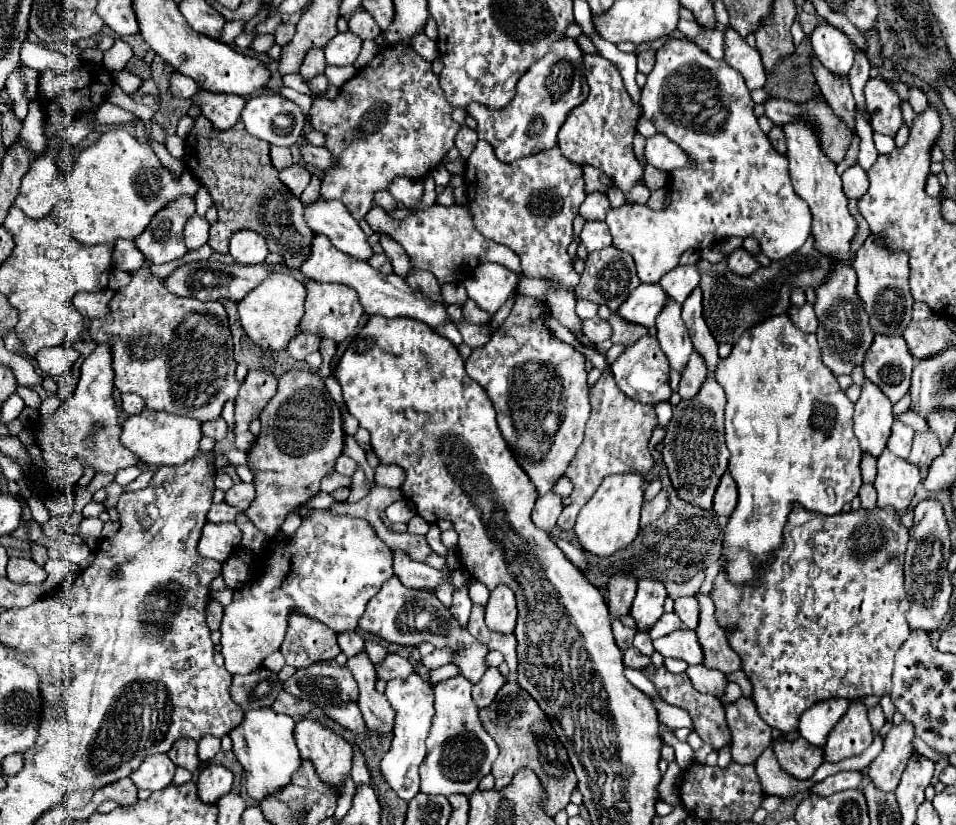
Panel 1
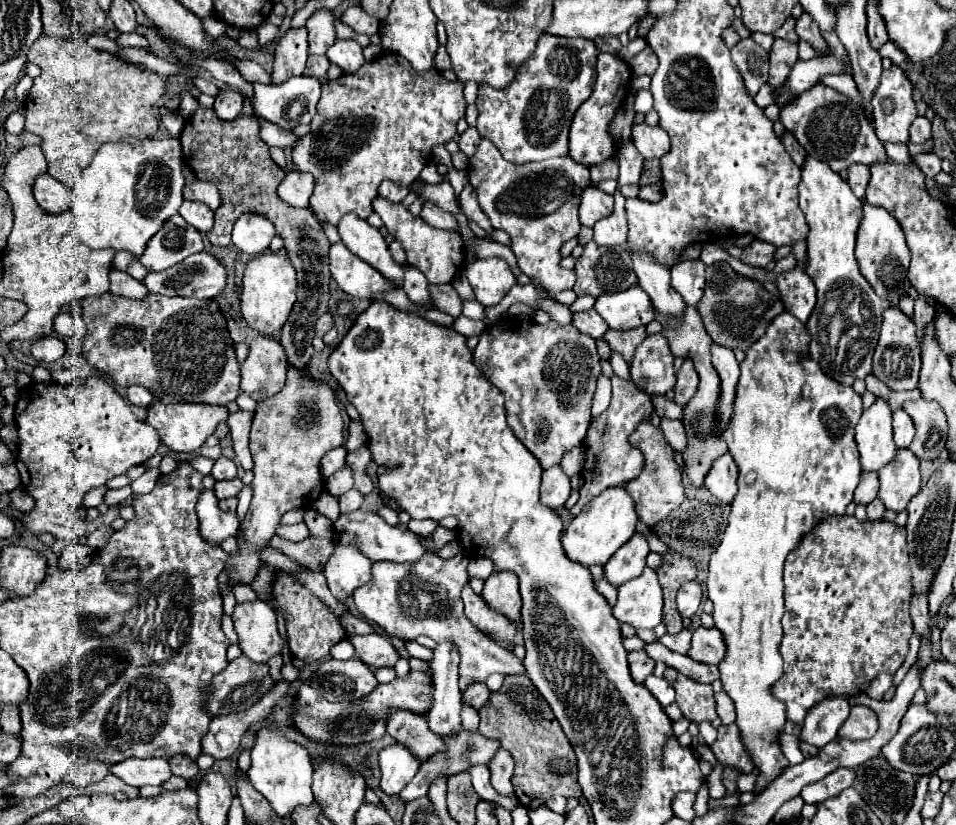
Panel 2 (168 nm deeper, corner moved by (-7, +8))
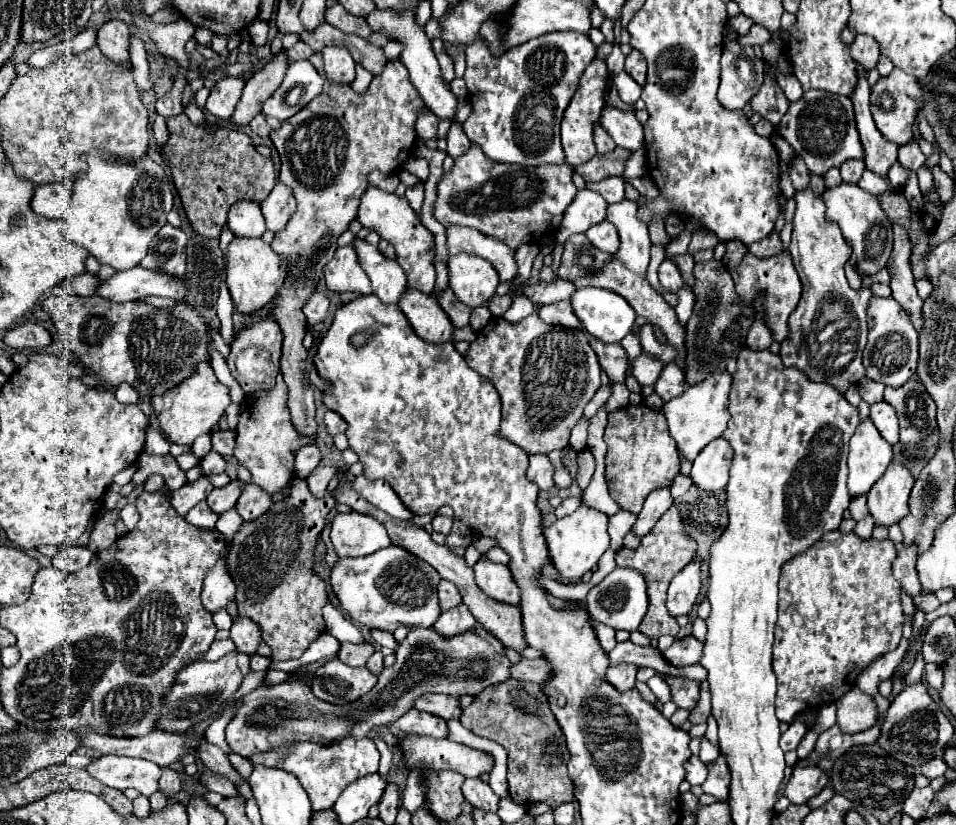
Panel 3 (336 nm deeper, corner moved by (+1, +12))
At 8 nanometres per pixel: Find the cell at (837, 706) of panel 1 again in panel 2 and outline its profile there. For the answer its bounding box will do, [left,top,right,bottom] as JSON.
[800,698,850,746]

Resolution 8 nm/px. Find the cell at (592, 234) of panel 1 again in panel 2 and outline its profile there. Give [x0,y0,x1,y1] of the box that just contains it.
[594,198,628,246]

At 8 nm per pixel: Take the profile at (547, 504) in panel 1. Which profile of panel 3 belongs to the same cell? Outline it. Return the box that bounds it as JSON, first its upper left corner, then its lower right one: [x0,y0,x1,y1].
[528,454,554,492]

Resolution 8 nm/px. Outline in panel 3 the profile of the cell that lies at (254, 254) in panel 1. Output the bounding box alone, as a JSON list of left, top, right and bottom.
[228,200,266,238]

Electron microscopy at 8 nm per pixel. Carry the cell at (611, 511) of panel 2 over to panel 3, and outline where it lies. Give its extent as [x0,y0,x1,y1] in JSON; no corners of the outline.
[544,504,610,582]

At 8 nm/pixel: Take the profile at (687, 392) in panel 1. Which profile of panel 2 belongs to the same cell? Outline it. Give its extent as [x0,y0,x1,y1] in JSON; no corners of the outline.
[674,358,698,406]

